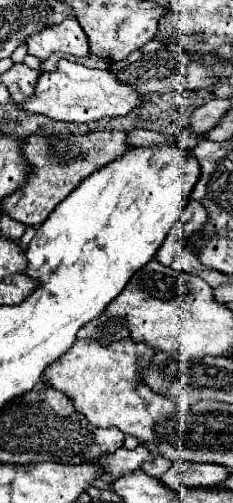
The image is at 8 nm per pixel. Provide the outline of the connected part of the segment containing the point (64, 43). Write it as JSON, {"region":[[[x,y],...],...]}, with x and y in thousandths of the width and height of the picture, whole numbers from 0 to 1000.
{"region":[[[283,38],[258,50],[197,54],[180,66],[155,66],[112,82],[120,105],[197,121],[223,105],[300,105],[326,113],[386,109],[386,89],[369,82],[369,66],[343,58],[326,38]]]}

